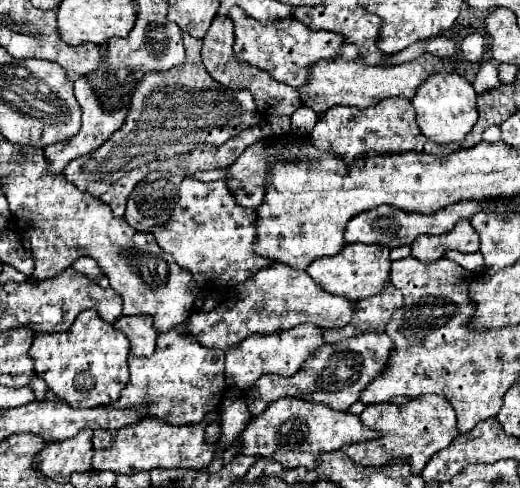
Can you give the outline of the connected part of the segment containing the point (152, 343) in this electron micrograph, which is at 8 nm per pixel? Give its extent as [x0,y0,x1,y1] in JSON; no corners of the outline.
[114,316,158,356]

